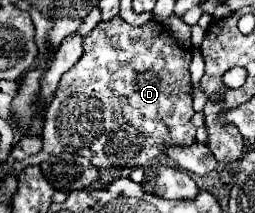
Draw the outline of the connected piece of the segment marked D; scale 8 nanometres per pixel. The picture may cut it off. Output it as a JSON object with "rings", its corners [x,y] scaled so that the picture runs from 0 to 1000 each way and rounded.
{"rings":[[[455,75],[424,103],[392,103],[345,169],[329,169],[322,225],[322,272],[243,357],[212,469],[180,516],[165,629],[173,685],[149,723],[110,732],[94,751],[102,770],[157,770],[188,732],[275,714],[337,732],[376,789],[573,789],[635,723],[635,685],[737,685],[769,667],[769,601],[745,573],[761,507],[729,441],[745,394],[737,310],[753,244],[706,216],[643,122],[596,94],[533,131]]]}

